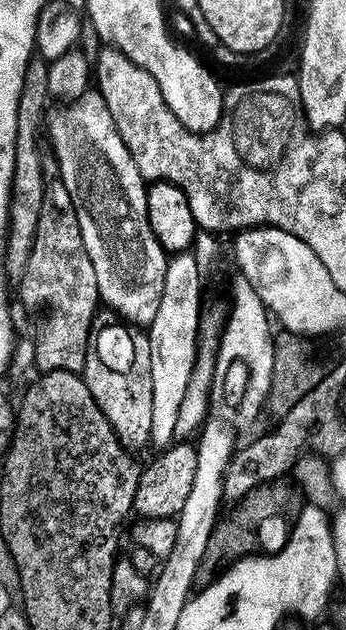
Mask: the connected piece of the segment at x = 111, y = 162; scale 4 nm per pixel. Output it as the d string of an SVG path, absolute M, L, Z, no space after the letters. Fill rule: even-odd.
M87 91L80 98L71 100L49 114L48 131L50 141L54 144L54 157L58 160L60 180L68 187L68 195L72 195L72 203L76 207L76 215L80 219L80 231L84 235L84 247L92 259L92 267L96 267L96 279L100 287L100 298L110 309L118 312L121 320L135 327L149 327L156 319L164 295L165 273L170 262L168 254L150 226L148 219L148 182L140 175L124 139L120 139L120 131L116 131L116 123L112 119L112 111L108 111L108 103L101 93Z

